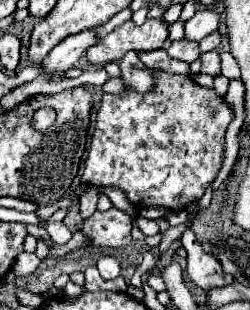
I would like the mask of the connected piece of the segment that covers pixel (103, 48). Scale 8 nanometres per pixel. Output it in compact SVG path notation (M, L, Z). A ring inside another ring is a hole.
M129 19L123 25L115 27L109 35L105 35L97 45L93 45L87 51L87 57L93 65L105 65L111 61L119 61L131 49L159 49L167 39L169 33L163 19L147 19L143 25L135 25Z

